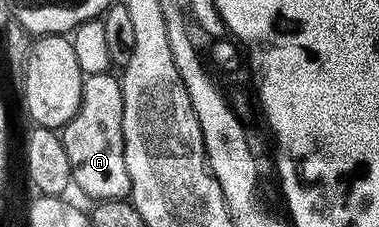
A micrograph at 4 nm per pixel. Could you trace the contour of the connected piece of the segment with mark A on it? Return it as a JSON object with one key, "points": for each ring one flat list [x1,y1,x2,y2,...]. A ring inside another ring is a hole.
{"points":[[112,73,87,76,83,80,81,109,61,134,61,141,65,147,69,165,71,167,71,180,91,202,106,202,108,200,127,200,131,196,130,176,127,172,127,160,124,157,123,137,123,101,125,90,119,78]]}

